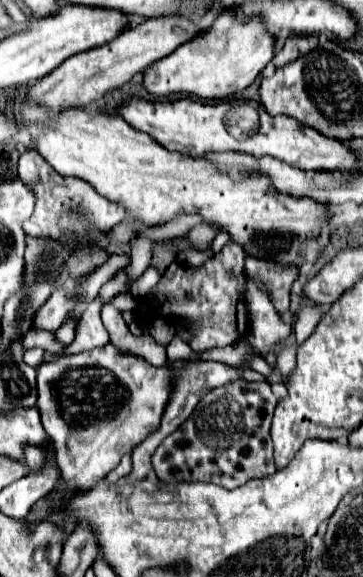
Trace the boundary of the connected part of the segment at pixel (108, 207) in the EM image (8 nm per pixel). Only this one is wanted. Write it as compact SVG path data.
M30 149L30 151L26 151L26 153L20 155L18 175L32 189L32 193L36 197L34 215L24 223L24 231L28 235L32 235L32 237L54 237L54 239L60 239L64 245L68 245L72 249L76 245L76 241L72 237L62 235L60 229L58 229L58 219L62 215L84 215L84 217L92 219L94 223L98 223L102 229L112 229L114 225L118 225L126 217L124 209L118 203L108 201L106 197L102 197L100 193L96 193L96 189L92 185L88 185L82 179L62 177L34 149Z

